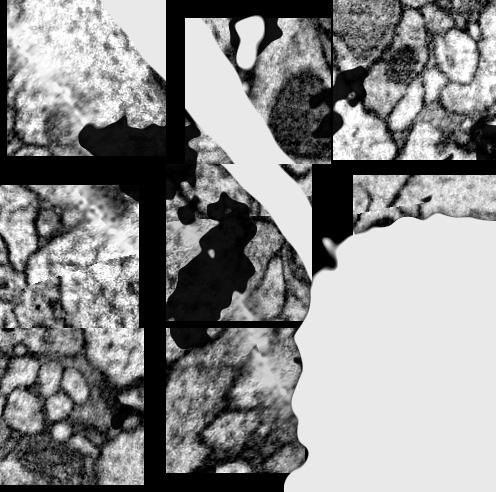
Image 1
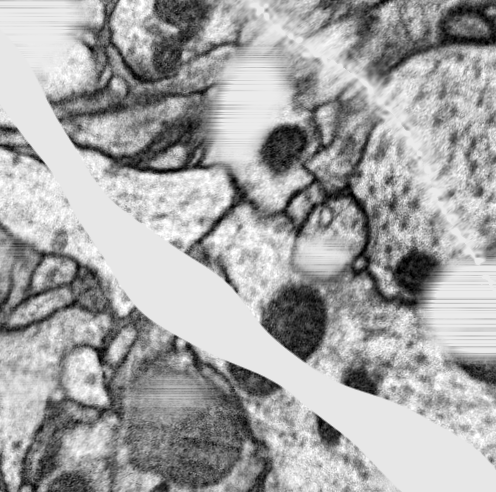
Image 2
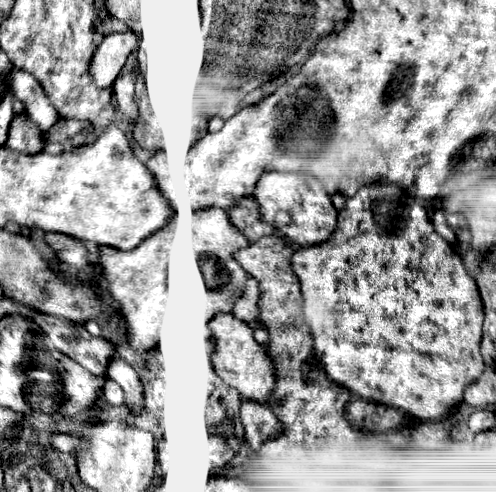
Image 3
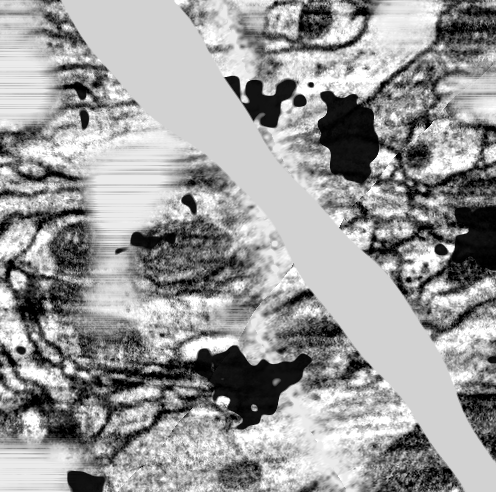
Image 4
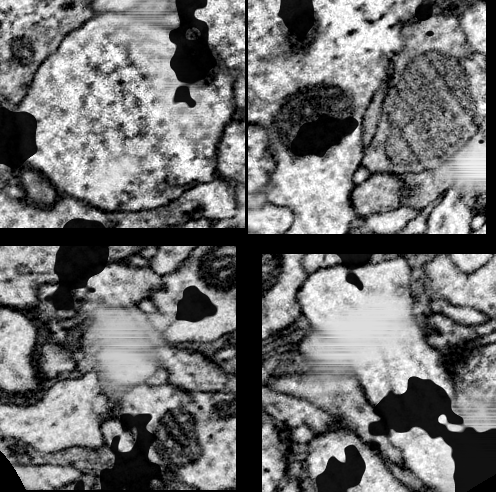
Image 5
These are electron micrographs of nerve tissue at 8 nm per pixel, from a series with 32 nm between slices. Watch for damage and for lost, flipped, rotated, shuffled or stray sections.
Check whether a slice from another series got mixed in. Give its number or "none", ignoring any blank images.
4

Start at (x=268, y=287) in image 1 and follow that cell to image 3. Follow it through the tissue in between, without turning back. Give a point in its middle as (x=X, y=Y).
(x=245, y=310)

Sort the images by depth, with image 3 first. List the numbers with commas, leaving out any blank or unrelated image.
3, 2, 5, 1

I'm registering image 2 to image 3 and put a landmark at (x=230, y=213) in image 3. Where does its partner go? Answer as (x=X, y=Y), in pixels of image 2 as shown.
(x=289, y=207)

